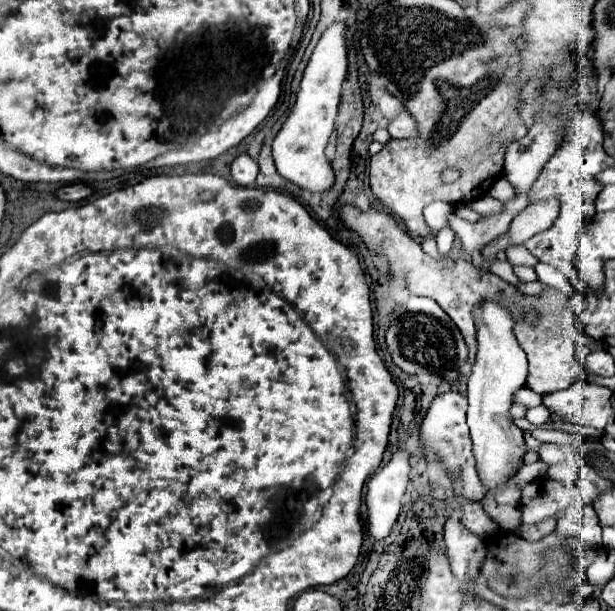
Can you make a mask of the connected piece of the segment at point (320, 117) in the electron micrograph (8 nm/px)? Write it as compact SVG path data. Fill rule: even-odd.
M337 21L329 25L327 31L321 35L305 67L297 93L297 103L273 141L273 159L277 171L297 187L311 193L329 191L335 183L335 173L325 155L325 149L333 133L333 121L339 107L341 85L347 77L347 65L347 25L343 21Z

